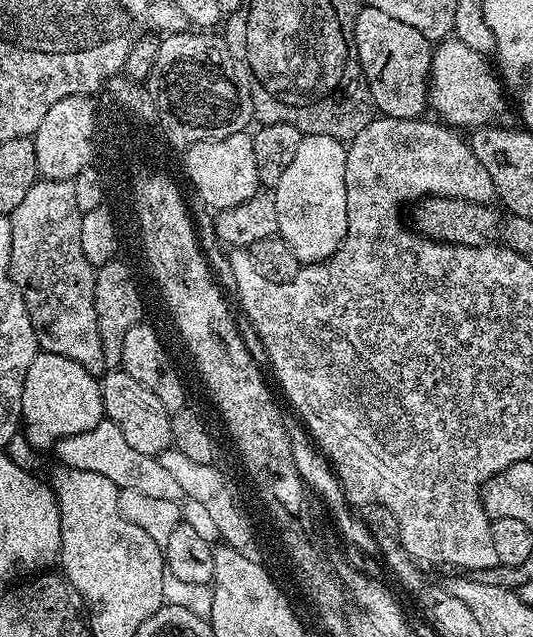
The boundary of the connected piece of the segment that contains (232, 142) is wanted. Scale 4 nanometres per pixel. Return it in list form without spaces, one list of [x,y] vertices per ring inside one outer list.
[[[250,133],[234,134],[217,140],[186,147],[183,166],[195,194],[211,209],[218,212],[225,208],[237,208],[253,195],[260,193],[257,176],[257,160],[253,157],[253,137]]]

